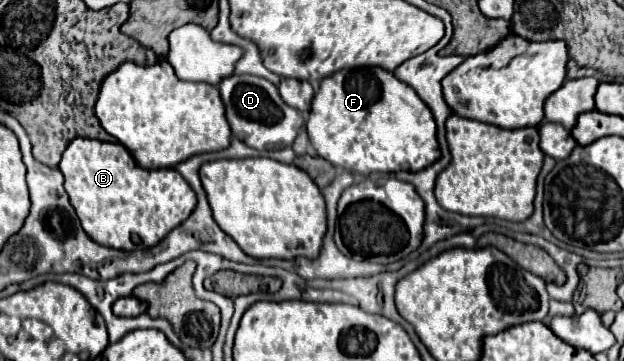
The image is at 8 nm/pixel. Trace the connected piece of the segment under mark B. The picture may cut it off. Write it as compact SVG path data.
M76 138L64 150L60 160L60 172L64 174L64 188L70 196L70 204L74 206L84 232L98 244L118 248L118 250L144 250L156 246L172 228L184 222L188 214L196 206L196 194L186 184L186 180L174 170L144 170L140 168L130 152L118 142L102 142Z

